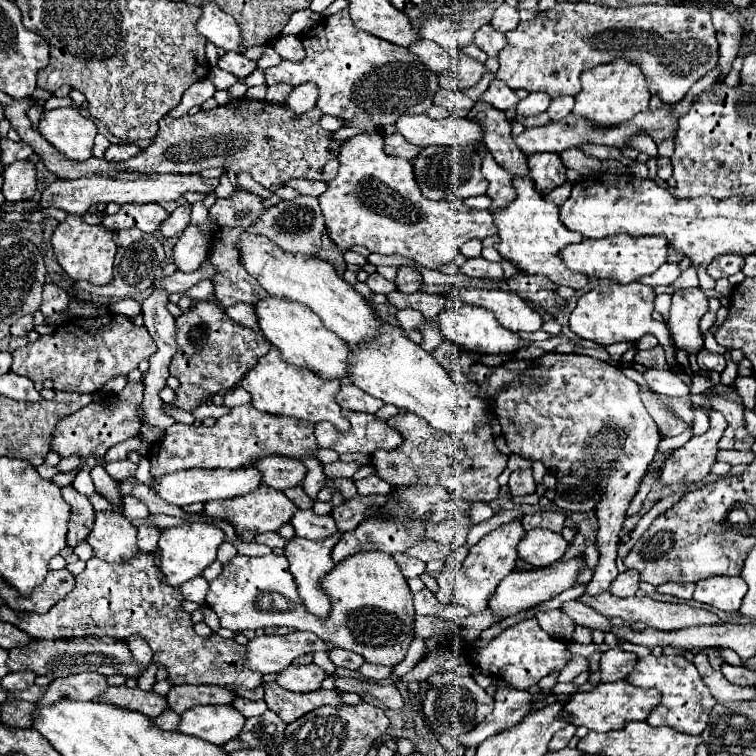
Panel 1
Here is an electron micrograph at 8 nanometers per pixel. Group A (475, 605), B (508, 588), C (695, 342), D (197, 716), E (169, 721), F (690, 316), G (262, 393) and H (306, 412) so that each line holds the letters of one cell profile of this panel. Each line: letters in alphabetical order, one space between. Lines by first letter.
A
B
C F
D
E
G H

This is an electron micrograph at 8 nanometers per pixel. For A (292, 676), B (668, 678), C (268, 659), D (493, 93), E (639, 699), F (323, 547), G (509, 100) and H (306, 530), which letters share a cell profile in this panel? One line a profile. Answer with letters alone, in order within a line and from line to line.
A
B
C
D G
E
F
H

